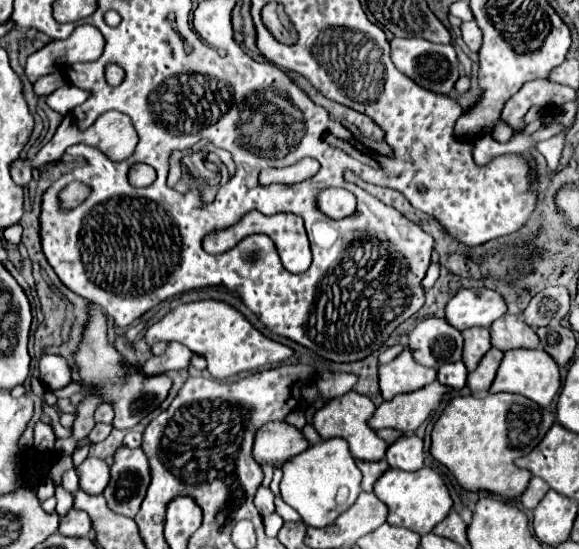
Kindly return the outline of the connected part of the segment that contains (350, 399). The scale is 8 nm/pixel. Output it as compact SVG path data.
M348 391L344 393L342 397L338 399L330 399L322 409L318 409L312 417L312 425L314 429L320 433L322 439L330 439L330 437L342 437L348 441L350 449L352 449L352 455L356 459L362 459L362 461L380 461L384 459L384 451L388 449L388 445L366 425L366 421L370 419L372 411L374 411L374 403L356 393L356 391Z

